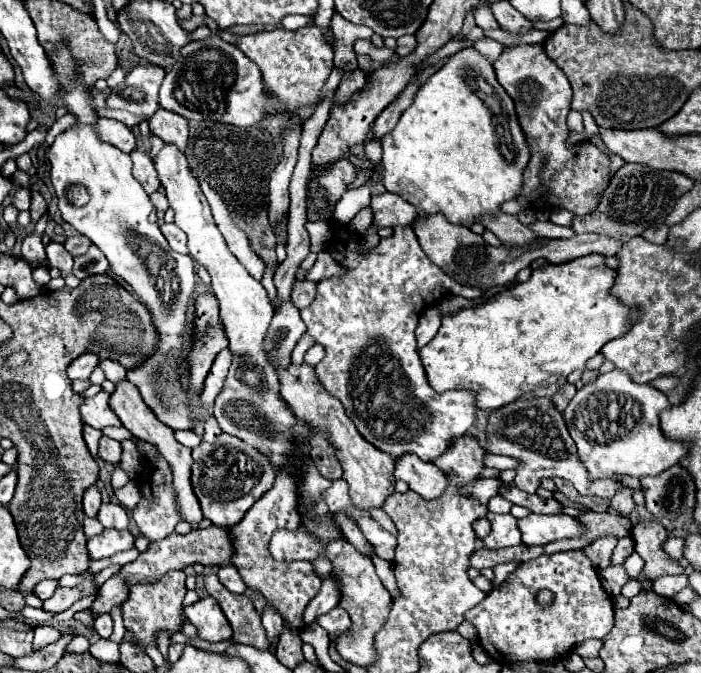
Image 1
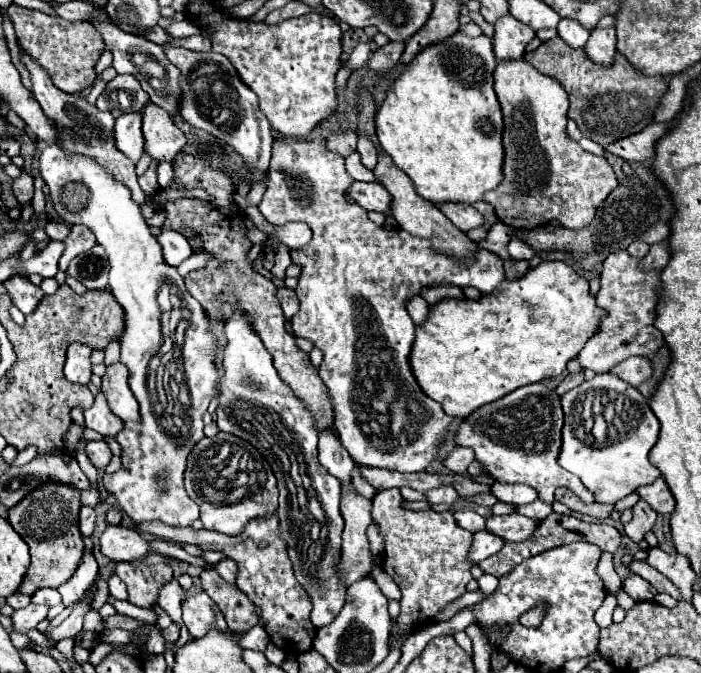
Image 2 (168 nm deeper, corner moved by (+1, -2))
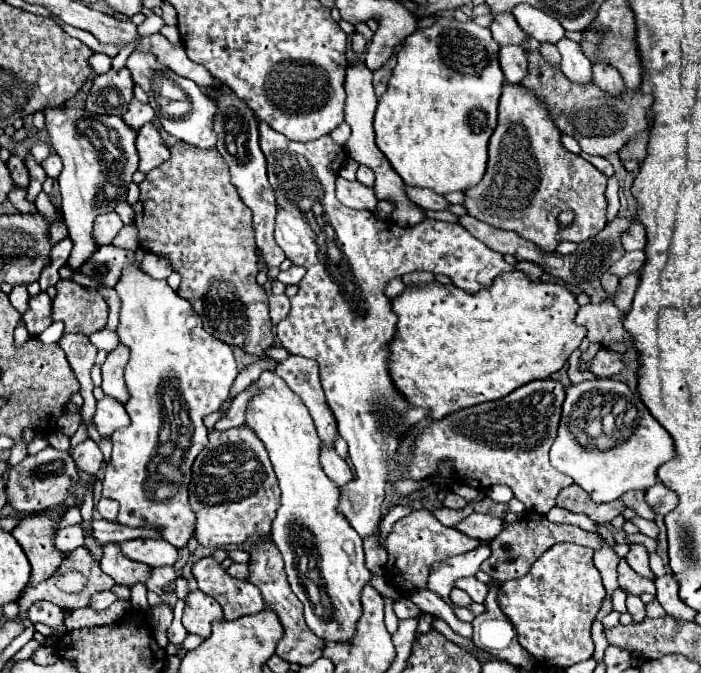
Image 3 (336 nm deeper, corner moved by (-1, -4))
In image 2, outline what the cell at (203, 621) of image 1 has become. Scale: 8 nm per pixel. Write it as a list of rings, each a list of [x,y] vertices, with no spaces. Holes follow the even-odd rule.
[[[198,592],[194,596],[188,596],[182,602],[182,620],[190,632],[192,638],[206,636],[210,630],[228,630],[224,622],[224,614],[218,610],[218,606],[212,602],[212,598],[206,592]]]

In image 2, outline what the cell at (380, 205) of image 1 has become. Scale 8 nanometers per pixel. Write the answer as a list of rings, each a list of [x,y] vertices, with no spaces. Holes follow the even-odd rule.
[[[354,182],[346,194],[366,210],[374,210],[382,214],[390,212],[392,198],[380,182]]]

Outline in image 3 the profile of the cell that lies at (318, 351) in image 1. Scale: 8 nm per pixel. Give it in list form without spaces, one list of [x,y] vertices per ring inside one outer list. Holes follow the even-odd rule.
[[[290,354],[280,366],[274,370],[298,396],[302,396],[302,402],[306,404],[316,428],[320,440],[334,444],[336,436],[336,420],[334,414],[326,402],[320,378],[318,378],[318,362],[304,358],[304,356],[294,356]]]

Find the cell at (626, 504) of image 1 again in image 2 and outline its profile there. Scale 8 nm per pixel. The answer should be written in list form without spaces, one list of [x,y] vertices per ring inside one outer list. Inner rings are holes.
[[[612,372],[596,374],[590,382],[582,382],[580,386],[566,392],[562,396],[562,408],[564,408],[564,428],[562,428],[562,450],[558,462],[562,468],[576,474],[584,482],[584,486],[596,496],[596,502],[616,504],[638,486],[648,484],[650,480],[656,480],[660,476],[660,470],[648,458],[652,446],[658,440],[660,423],[654,412],[650,410],[648,400],[634,386],[630,386]],[[610,388],[618,388],[618,394],[630,398],[630,430],[624,430],[618,436],[620,440],[614,442],[614,446],[612,444],[600,446],[594,442],[594,436],[590,432],[592,426],[590,402],[594,400],[596,392]]]

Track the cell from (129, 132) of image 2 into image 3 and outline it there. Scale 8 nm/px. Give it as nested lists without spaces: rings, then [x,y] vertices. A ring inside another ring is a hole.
[[[134,98],[128,104],[128,112],[122,118],[124,118],[124,122],[128,126],[132,126],[134,130],[140,130],[146,122],[150,122],[154,118],[154,110],[152,110],[150,104],[144,104],[144,102],[140,102],[140,100]]]

